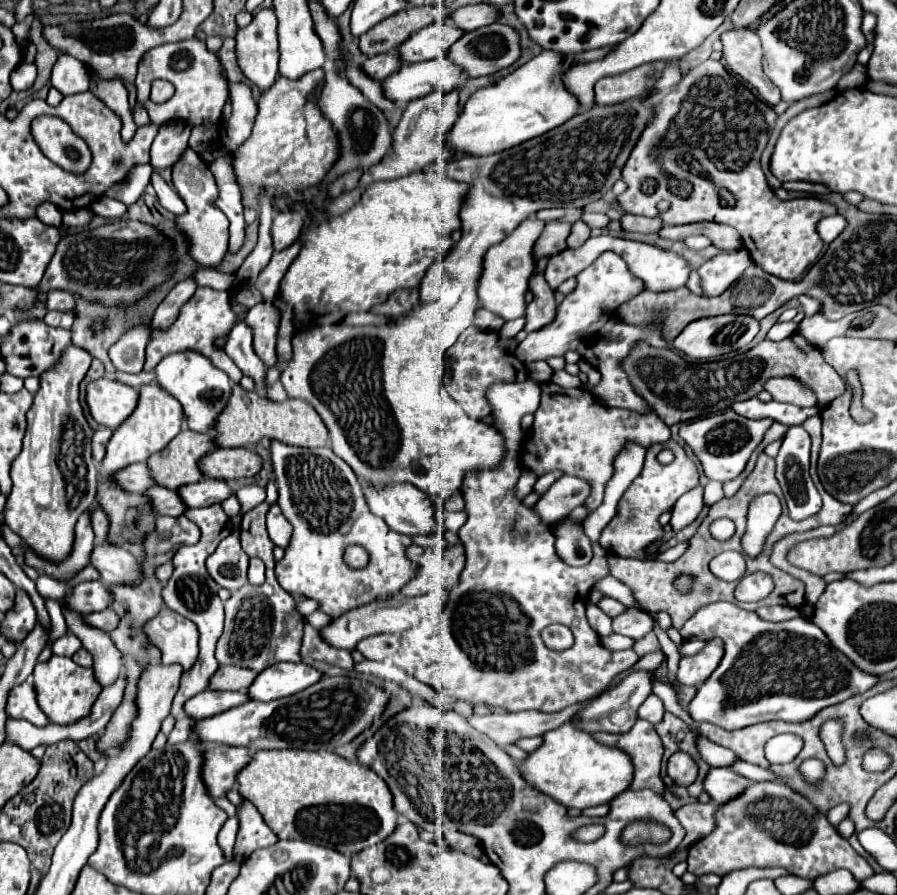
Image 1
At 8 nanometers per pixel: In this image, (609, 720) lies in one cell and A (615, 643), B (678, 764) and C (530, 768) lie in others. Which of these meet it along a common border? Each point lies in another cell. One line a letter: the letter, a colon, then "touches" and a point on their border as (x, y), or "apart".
A: apart
B: apart
C: touches (580, 728)

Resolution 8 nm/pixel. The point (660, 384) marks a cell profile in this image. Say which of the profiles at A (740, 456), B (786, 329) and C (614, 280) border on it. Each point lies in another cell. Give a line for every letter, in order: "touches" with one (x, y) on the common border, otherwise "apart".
A: touches (719, 412)
B: touches (783, 338)
C: touches (626, 373)

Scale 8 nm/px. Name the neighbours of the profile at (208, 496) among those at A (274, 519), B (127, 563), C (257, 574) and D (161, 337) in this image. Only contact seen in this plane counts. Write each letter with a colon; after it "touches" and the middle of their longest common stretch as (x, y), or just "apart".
A: apart
B: apart
C: apart
D: apart

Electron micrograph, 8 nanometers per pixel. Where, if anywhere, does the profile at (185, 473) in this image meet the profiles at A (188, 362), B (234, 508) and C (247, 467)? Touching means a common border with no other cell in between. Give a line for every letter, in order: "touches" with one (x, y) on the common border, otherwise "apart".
A: touches (197, 430)
B: apart
C: touches (201, 458)

